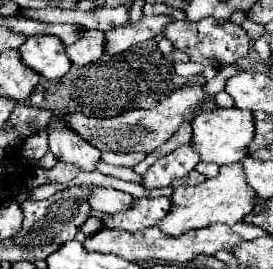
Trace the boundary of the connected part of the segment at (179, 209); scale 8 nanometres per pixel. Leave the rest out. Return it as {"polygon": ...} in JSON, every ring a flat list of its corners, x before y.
{"polygon":[[228,164,228,166,220,166,218,176,204,180,198,186,178,186,174,190,174,194,170,196,172,206,170,212,158,222,158,228,168,234,168,236,182,236,188,230,198,230,198,228,206,228,212,224,236,224,240,222,252,208,252,198,256,196,256,192,252,188,248,188,246,180,244,180,244,170,240,168,240,164]]}

